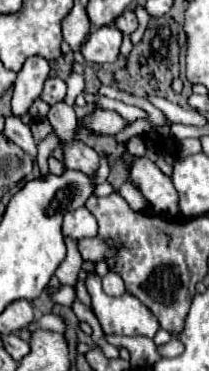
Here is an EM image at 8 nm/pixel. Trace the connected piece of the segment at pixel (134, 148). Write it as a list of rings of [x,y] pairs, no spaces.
[[[135,136],[131,138],[126,144],[126,149],[129,153],[136,156],[138,159],[148,159],[145,157],[145,144],[140,137],[141,136]]]

